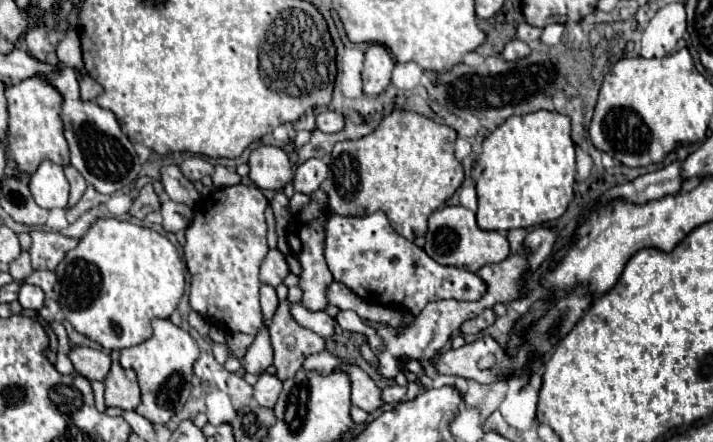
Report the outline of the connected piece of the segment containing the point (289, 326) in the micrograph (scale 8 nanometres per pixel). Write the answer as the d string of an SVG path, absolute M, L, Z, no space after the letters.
M289 300L279 302L273 322L269 326L269 334L275 350L273 362L273 366L277 368L275 376L281 382L295 376L307 354L317 354L319 350L325 348L325 340L319 334L295 322L295 318L291 316Z

